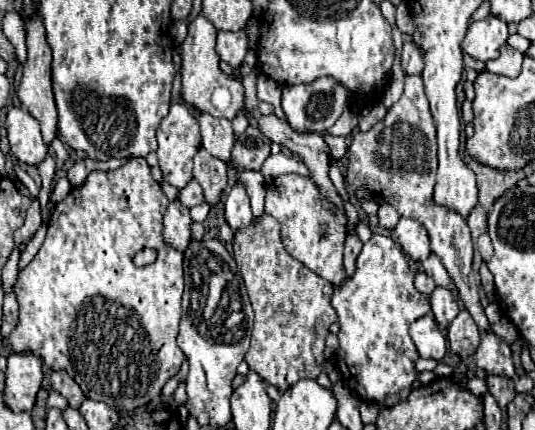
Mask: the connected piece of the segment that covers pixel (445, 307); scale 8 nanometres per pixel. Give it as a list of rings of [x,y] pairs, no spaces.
[[[437,286],[435,292],[431,294],[431,312],[433,312],[433,316],[435,316],[441,330],[447,330],[449,324],[453,322],[453,318],[459,312],[455,296],[457,296],[457,292],[445,290],[441,286]]]

